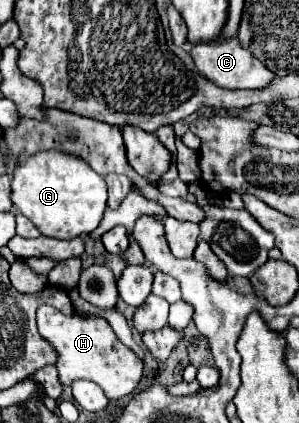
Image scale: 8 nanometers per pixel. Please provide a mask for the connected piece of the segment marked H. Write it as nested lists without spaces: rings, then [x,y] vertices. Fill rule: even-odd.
[[[42,304],[38,308],[38,332],[58,354],[56,370],[64,386],[70,386],[70,382],[82,378],[92,380],[110,400],[124,398],[138,388],[144,366],[136,354],[116,338],[114,330],[104,318],[80,318],[76,314],[66,316],[60,310]]]

